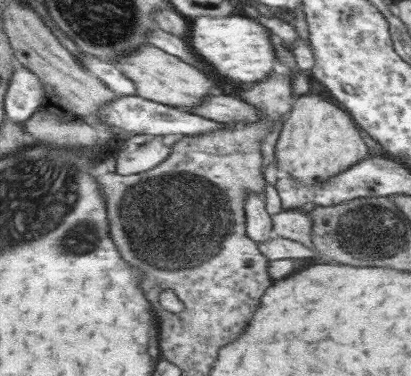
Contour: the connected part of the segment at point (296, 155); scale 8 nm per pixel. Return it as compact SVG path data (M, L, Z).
M310 93L297 98L290 117L282 124L274 156L282 175L291 174L297 182L315 186L329 182L329 178L363 161L367 148L346 110L341 110L340 105L331 104L319 94Z

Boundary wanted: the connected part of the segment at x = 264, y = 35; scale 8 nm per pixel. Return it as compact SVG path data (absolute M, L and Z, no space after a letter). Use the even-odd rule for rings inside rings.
M245 16L229 18L197 18L191 36L193 48L215 68L217 74L233 82L265 80L275 66L275 48L269 40L269 30Z

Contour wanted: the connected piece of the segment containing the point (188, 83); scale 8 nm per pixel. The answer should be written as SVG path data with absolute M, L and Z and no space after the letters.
M151 45L137 48L131 54L125 54L123 58L115 60L114 64L137 83L139 96L172 107L201 106L201 102L205 102L213 94L213 90L219 88L217 80L209 78L205 72L201 72L181 58Z

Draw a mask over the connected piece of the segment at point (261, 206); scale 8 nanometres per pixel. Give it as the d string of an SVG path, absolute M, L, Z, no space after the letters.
M249 193L247 200L248 235L259 243L273 238L274 222L272 215L265 210L265 199L257 193Z

